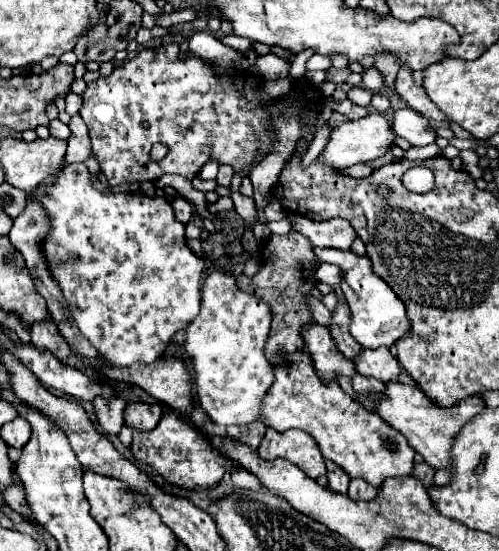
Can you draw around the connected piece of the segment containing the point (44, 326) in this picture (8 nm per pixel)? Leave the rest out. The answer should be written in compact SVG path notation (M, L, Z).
M44 321L36 327L30 329L32 335L32 345L40 351L50 351L60 363L66 363L70 357L70 349L68 345L64 345L64 341L60 341L60 335L56 333L56 329L52 329L52 321Z

